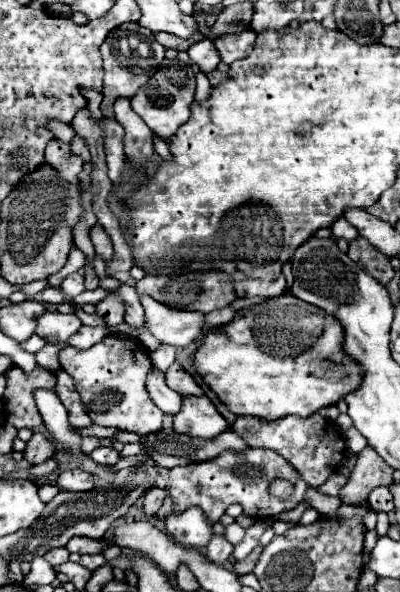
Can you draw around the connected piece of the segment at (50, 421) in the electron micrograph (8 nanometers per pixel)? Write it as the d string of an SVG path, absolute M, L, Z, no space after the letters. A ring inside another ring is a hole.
M36 388L32 394L34 394L34 400L36 400L38 412L40 412L42 420L44 420L44 428L48 430L48 436L58 446L68 450L68 454L86 456L82 452L80 428L70 424L68 410L62 404L62 400L58 398L58 394L52 392L52 390L46 390L46 388Z

